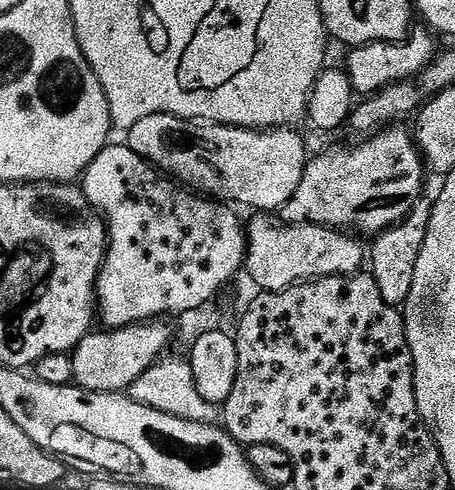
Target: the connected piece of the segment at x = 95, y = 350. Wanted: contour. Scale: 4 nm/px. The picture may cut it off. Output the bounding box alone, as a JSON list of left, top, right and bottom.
[73,320,173,394]

